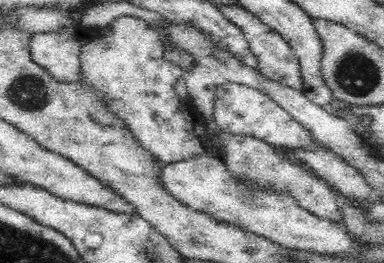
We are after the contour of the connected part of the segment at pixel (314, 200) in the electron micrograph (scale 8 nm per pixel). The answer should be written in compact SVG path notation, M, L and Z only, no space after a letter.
M213 119L205 120L205 123L209 134L215 134L215 138L219 138L219 142L224 148L223 151L226 153L225 163L235 175L241 175L243 180L254 181L261 187L271 187L279 191L289 189L291 195L295 195L302 208L323 219L335 221L337 217L337 220L341 221L343 214L339 212L339 206L337 206L337 192L335 189L331 189L331 186L325 181L319 179L315 174L309 176L309 170L305 172L301 166L295 166L291 162L283 162L279 158L279 154L275 152L273 145L255 138L255 136L223 132Z

